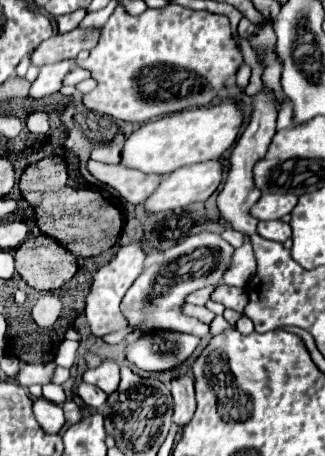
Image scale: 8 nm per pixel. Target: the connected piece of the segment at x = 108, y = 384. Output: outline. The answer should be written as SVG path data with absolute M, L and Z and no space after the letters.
M102 360L102 364L98 368L90 368L84 372L82 376L84 382L94 384L98 388L102 388L106 394L112 394L118 388L120 382L120 372L118 372L118 364L114 360Z

